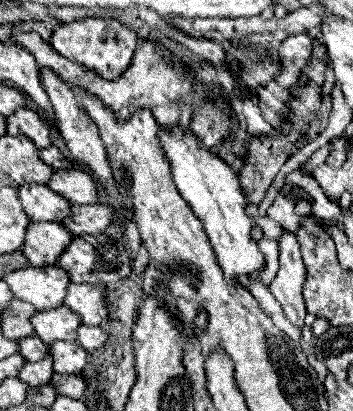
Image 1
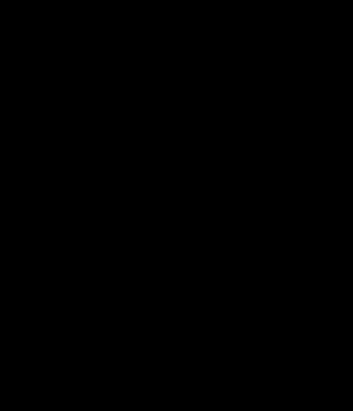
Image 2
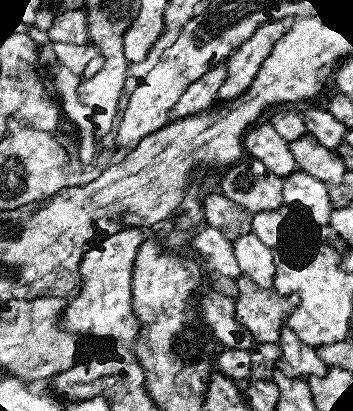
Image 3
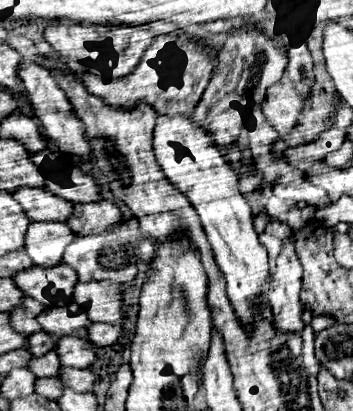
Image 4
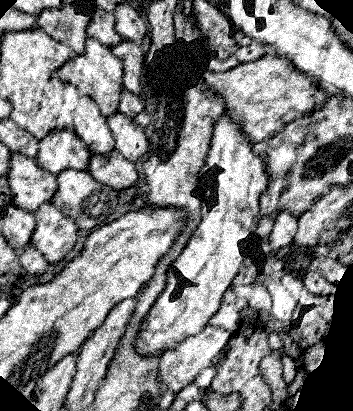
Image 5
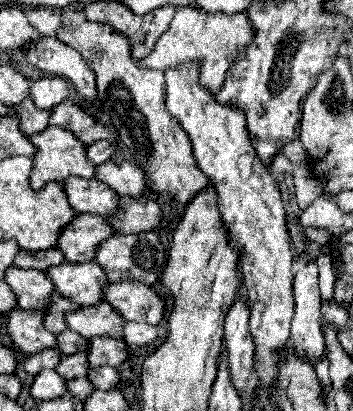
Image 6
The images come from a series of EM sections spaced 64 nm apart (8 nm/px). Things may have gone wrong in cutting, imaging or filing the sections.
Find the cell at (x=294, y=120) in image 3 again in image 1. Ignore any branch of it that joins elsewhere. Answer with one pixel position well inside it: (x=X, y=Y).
(x=91, y=338)

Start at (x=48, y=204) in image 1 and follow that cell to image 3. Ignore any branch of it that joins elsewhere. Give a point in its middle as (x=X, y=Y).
(x=255, y=256)

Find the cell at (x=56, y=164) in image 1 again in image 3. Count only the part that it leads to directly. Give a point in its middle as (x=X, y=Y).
(x=227, y=287)

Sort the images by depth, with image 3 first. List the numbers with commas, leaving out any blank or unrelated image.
3, 6, 5, 4, 1

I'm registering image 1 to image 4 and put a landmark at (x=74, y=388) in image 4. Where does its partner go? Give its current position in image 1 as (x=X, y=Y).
(x=73, y=394)

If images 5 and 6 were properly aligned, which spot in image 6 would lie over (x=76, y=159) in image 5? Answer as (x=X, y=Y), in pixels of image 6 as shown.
(x=90, y=231)

